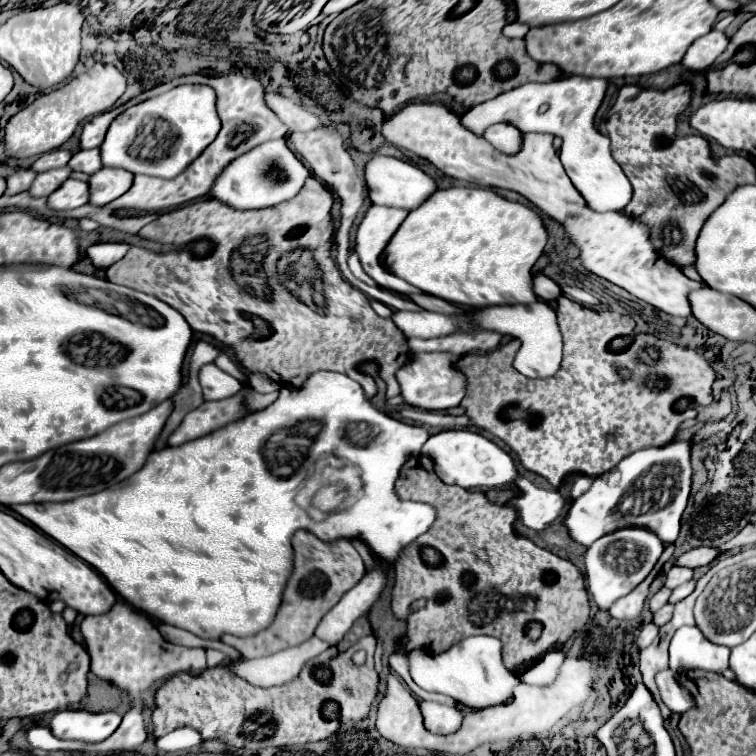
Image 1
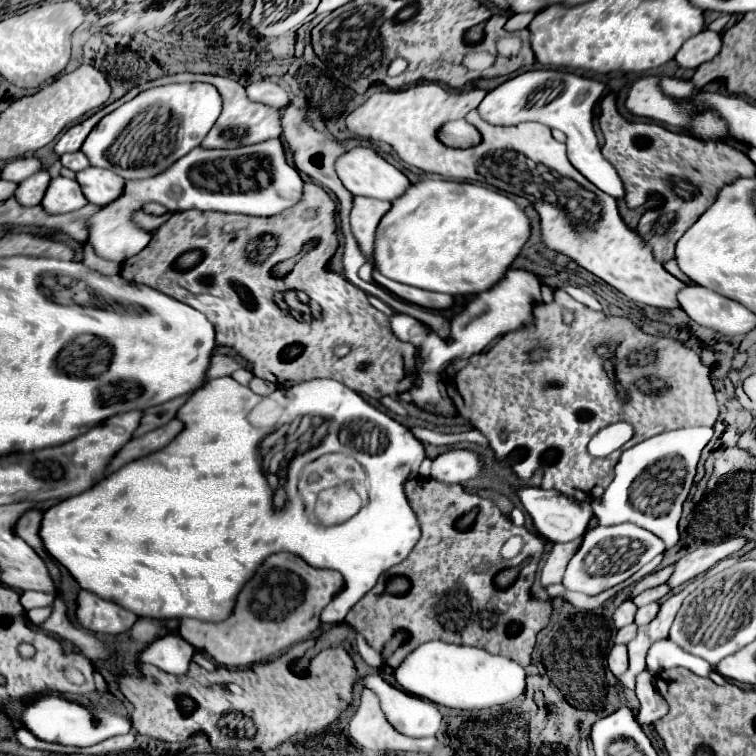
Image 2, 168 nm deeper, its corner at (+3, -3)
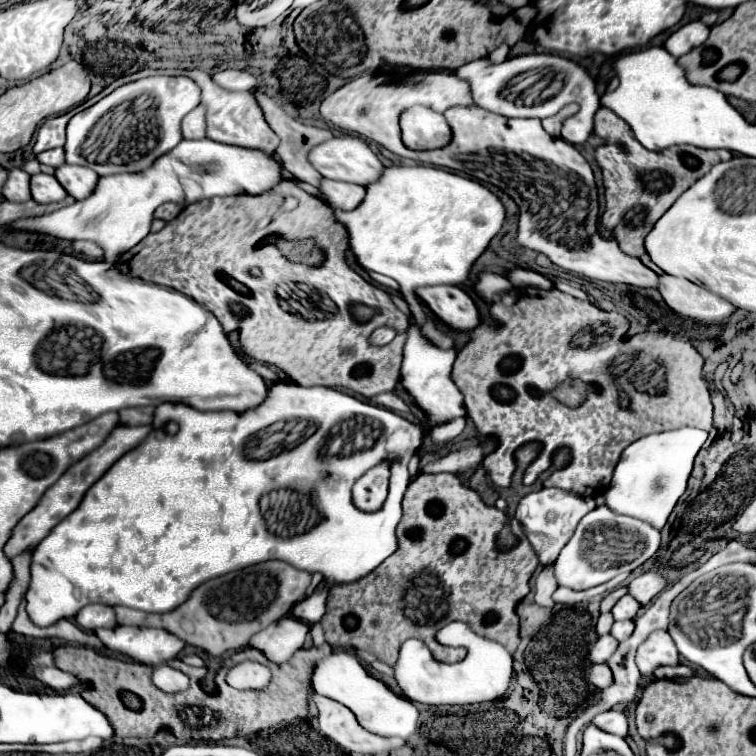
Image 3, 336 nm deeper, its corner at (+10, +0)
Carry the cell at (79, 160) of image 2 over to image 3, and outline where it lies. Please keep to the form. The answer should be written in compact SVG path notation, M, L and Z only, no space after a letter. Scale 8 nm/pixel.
M62 147L42 151L42 153L38 153L36 157L38 157L40 163L50 165L50 167L60 167L60 165L64 165L64 149L62 149Z

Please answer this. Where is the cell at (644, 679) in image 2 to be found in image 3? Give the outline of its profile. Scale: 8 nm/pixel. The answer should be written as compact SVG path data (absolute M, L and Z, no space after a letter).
M610 709L610 711L606 711L606 713L596 715L590 723L592 723L594 727L606 731L606 733L614 733L614 735L620 735L620 737L626 737L626 733L628 733L626 715L624 715L622 711L616 711L616 709Z

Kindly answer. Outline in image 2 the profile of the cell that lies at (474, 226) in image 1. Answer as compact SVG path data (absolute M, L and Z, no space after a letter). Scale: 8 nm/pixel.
M425 173L423 178L427 176L432 180L411 184L409 190L393 202L393 208L383 216L375 242L379 272L401 284L451 296L469 296L491 290L527 244L531 236L529 218L510 196L493 186L482 182L447 181L433 173Z

